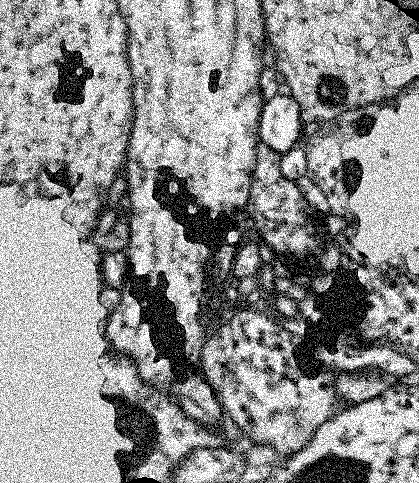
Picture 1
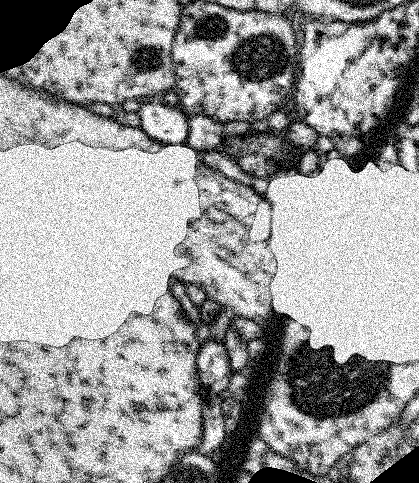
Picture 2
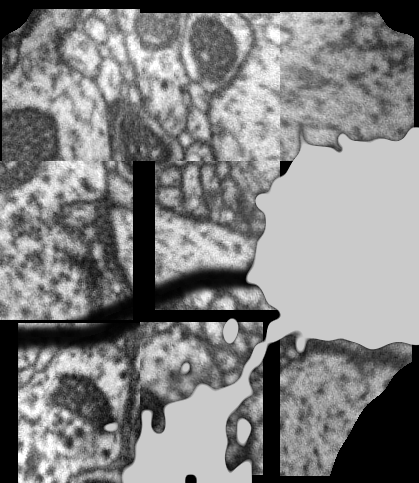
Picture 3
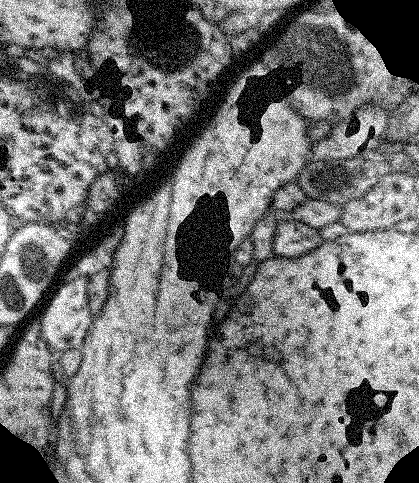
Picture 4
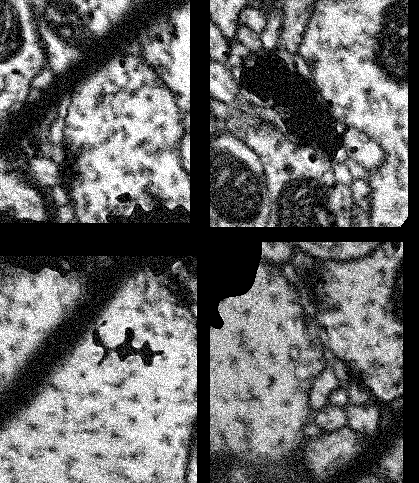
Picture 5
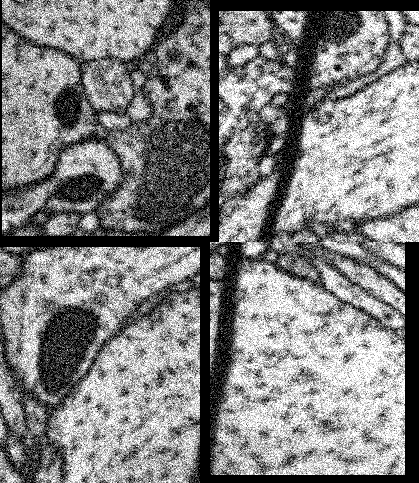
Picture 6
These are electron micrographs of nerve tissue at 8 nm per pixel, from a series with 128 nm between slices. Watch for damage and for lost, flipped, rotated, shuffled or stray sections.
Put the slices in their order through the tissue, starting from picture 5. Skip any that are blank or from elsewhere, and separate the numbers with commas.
5, 3, 2, 1, 4, 6

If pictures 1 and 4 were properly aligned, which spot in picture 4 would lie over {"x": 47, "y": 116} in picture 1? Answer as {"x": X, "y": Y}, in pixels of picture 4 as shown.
{"x": 294, "y": 388}

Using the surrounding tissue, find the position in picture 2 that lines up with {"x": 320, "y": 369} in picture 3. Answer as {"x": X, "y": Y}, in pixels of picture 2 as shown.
{"x": 83, "y": 96}

